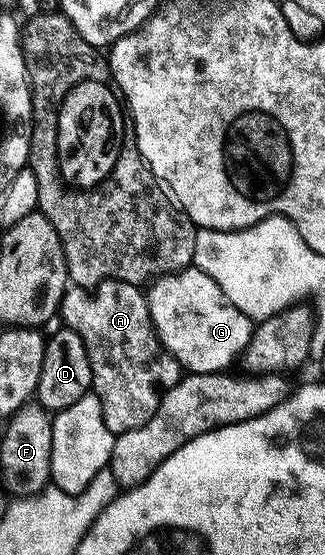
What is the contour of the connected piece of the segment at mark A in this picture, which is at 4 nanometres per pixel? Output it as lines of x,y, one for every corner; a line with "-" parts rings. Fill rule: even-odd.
111,280
91,288
69,285
58,307
58,318
82,336
92,369
91,393
100,397
106,428
115,435
142,428
154,416
165,392
182,377
180,363
162,349
156,337
145,291
131,282

